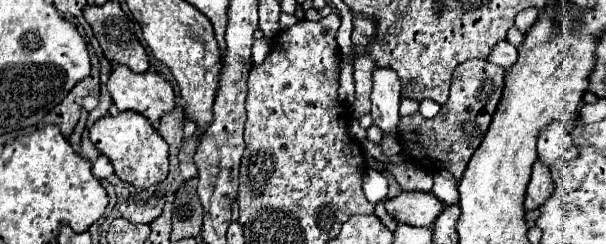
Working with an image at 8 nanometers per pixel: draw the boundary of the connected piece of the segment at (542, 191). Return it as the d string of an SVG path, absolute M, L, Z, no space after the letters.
M536 160L534 162L534 168L532 168L530 182L528 182L528 188L526 188L524 208L526 210L538 208L550 196L552 186L554 186L554 180L550 176L550 168L542 160Z

